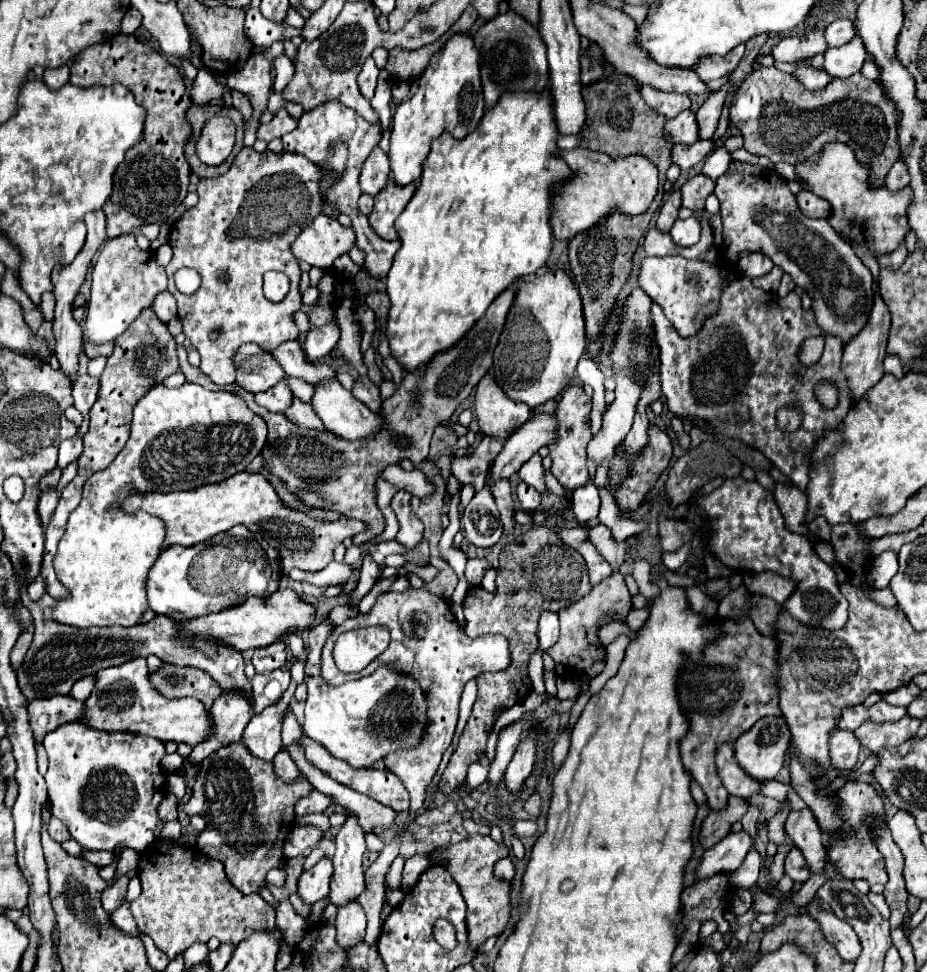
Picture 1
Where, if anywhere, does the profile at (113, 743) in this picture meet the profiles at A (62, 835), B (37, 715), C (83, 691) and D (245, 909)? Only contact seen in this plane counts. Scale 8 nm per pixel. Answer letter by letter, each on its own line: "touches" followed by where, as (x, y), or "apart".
A: touches (64, 824)
B: touches (56, 727)
C: apart
D: touches (149, 845)

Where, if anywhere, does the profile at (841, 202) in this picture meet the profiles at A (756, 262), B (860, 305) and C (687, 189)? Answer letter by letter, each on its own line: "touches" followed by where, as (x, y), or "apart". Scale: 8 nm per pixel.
A: apart
B: touches (839, 234)
C: apart

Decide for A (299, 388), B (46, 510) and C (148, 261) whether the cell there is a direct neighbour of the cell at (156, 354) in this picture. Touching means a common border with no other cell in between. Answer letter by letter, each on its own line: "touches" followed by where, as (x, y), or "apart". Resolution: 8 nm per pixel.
A: apart
B: touches (53, 512)
C: touches (131, 323)

